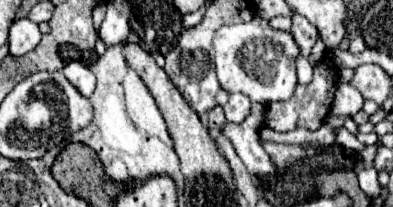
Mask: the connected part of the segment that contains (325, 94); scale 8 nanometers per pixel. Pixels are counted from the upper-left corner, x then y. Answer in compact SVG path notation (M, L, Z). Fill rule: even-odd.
M330 60L320 62L314 68L314 80L308 86L296 86L296 92L290 100L286 102L272 102L266 108L266 126L278 132L288 132L294 128L308 128L308 130L318 130L324 122L324 118L330 114L330 106L334 100L334 92L336 92L336 68Z

